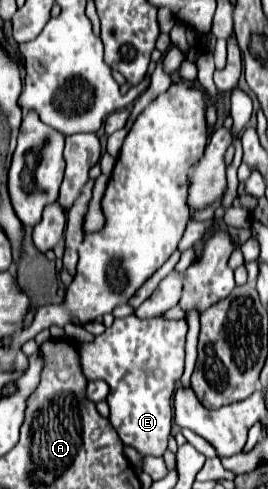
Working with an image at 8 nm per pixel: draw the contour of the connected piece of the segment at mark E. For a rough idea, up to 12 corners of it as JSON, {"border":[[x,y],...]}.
{"border":[[116,318],[76,344],[126,446],[162,456],[188,322]]}

